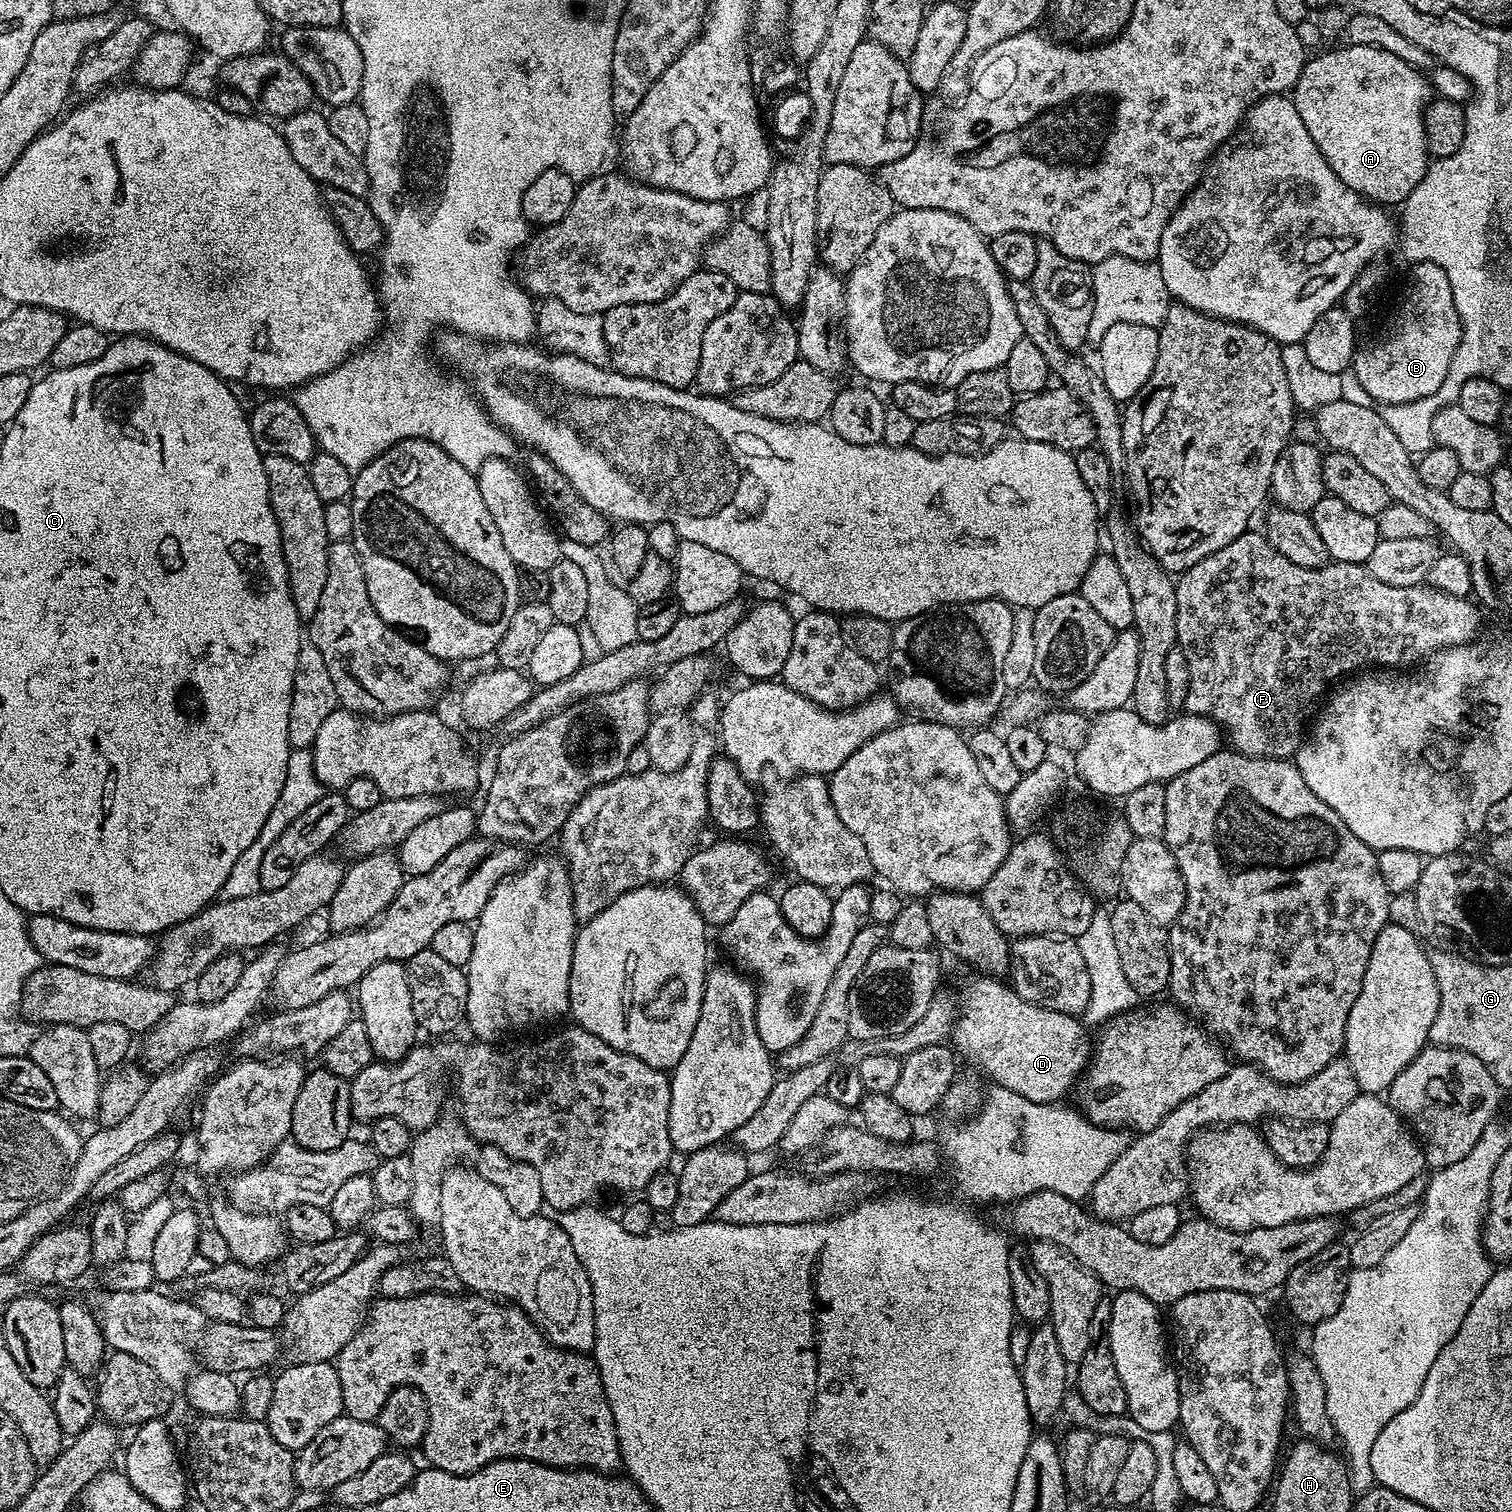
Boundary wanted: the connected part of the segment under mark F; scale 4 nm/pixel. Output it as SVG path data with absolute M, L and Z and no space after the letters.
M1255 530L1243 532L1241 536L1234 538L1234 542L1230 542L1230 546L1222 546L1222 550L1210 554L1202 562L1179 573L1176 580L1176 597L1178 598L1176 642L1183 648L1186 662L1190 666L1190 690L1186 694L1184 708L1194 716L1212 717L1226 733L1227 739L1228 736L1232 739L1231 747L1243 756L1269 756L1271 760L1295 757L1296 751L1306 739L1308 711L1320 695L1323 697L1329 691L1328 682L1346 673L1349 675L1367 668L1400 668L1415 665L1444 648L1471 643L1477 639L1482 622L1481 609L1467 597L1440 592L1428 584L1414 587L1389 586L1386 582L1374 578L1365 565L1358 563L1332 560L1322 567L1312 569L1298 566L1276 552L1268 537L1260 532L1256 533Z

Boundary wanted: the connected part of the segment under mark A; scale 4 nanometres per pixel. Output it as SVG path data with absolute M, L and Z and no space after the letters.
M1351 42L1345 45L1313 60L1312 57L1305 59L1302 74L1290 93L1292 101L1306 130L1310 130L1310 138L1314 138L1314 146L1322 150L1322 158L1330 162L1330 170L1334 170L1350 190L1381 206L1403 205L1430 163L1424 137L1424 107L1430 99L1429 77L1387 50Z

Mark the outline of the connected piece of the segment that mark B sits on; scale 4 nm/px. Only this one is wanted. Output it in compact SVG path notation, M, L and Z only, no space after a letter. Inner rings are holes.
M1418 262L1417 264L1412 264L1409 269L1408 285L1404 288L1404 297L1401 298L1400 305L1397 306L1396 313L1393 314L1392 321L1388 324L1388 329L1386 329L1377 340L1372 340L1369 344L1361 343L1356 349L1355 356L1352 357L1350 371L1357 375L1359 382L1362 382L1362 387L1366 390L1366 393L1369 394L1370 400L1380 406L1414 402L1415 399L1426 398L1427 395L1433 395L1435 392L1441 391L1447 383L1450 362L1456 356L1458 342L1462 336L1458 310L1454 306L1454 294L1450 294L1450 280L1446 278L1446 274L1443 273L1442 266L1434 266L1434 262Z

